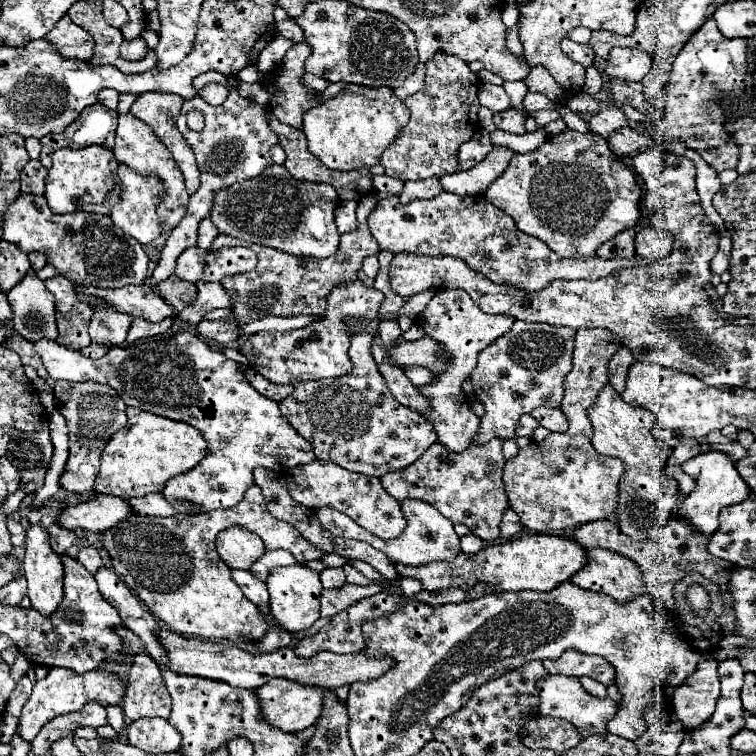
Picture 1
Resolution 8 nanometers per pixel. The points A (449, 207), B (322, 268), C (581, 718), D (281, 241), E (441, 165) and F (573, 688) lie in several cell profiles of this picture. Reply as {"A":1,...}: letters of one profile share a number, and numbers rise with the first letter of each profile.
{"A":1,"B":2,"C":3,"D":4,"E":5,"F":3}

